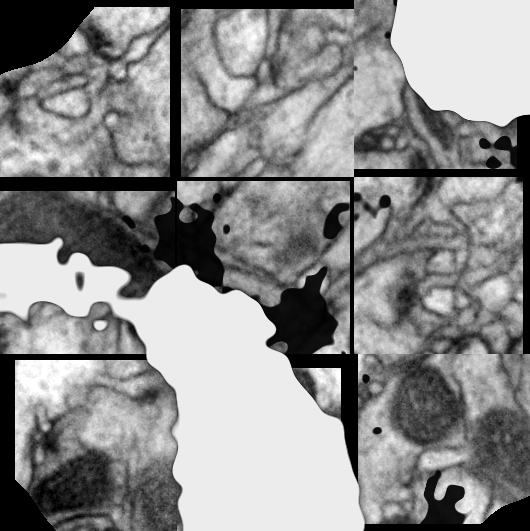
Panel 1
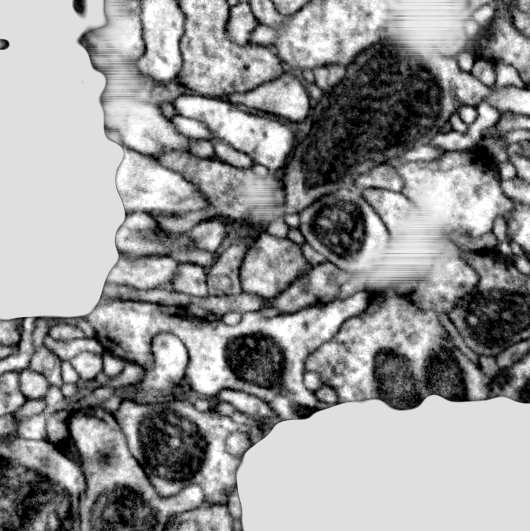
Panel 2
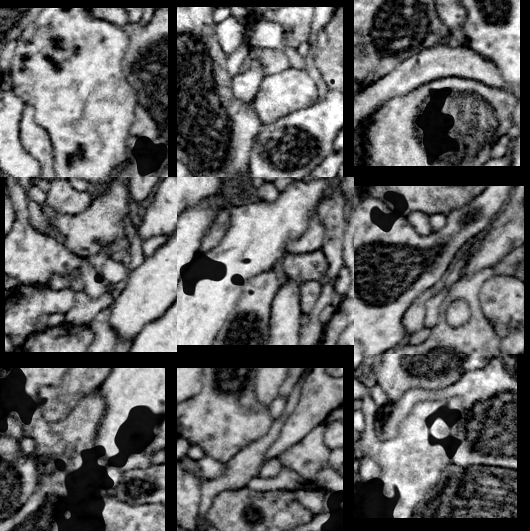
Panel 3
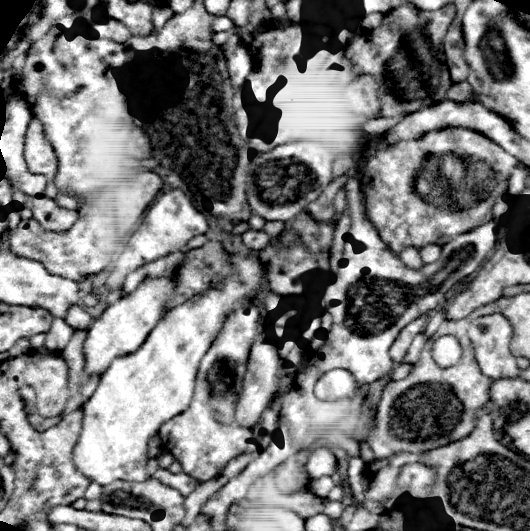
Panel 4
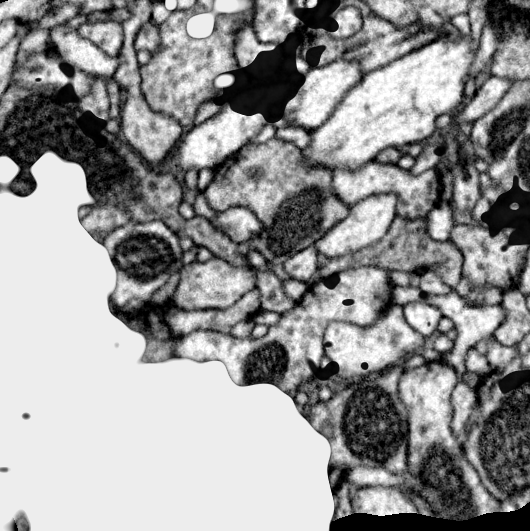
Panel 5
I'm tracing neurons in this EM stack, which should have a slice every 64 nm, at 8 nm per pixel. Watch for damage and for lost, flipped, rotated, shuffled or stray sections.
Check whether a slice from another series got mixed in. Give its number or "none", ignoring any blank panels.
none

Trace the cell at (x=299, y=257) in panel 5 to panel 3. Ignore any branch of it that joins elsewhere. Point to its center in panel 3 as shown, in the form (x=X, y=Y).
(x=310, y=291)

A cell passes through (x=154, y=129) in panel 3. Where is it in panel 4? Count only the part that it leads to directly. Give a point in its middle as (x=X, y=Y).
(x=137, y=146)

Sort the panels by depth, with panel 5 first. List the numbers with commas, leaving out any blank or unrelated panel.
5, 1, 2, 4, 3

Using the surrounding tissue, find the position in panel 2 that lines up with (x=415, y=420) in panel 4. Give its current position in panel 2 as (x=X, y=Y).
(x=163, y=436)

